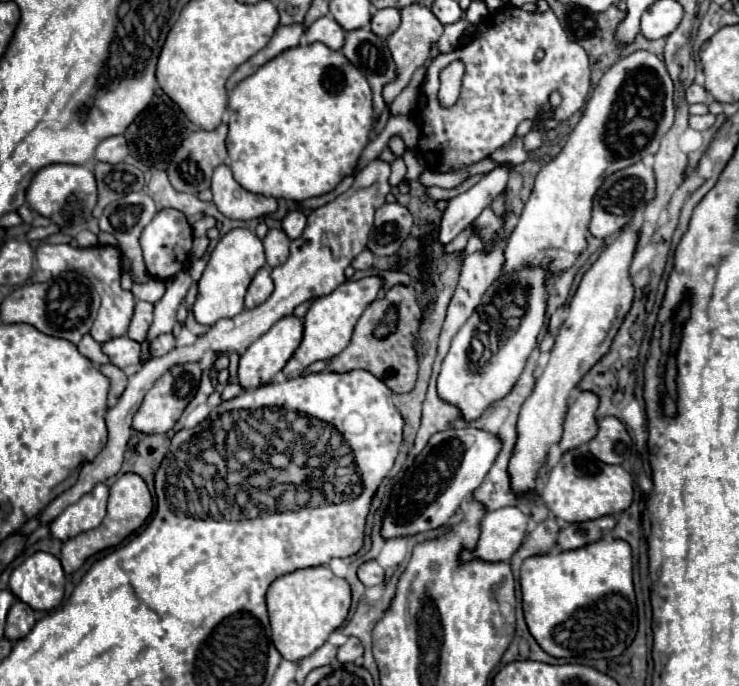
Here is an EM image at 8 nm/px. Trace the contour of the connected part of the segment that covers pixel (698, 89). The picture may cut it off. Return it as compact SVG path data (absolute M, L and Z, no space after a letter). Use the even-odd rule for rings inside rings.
M692 84L692 86L686 90L686 100L688 100L688 104L696 104L696 102L708 104L708 102L710 102L710 94L704 90L704 86Z

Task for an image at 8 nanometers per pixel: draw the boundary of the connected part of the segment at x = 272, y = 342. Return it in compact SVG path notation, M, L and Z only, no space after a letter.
M286 316L280 318L266 334L262 334L258 340L254 340L246 352L240 356L240 366L238 366L238 376L240 376L240 386L242 388L258 388L270 382L288 362L288 358L296 352L296 348L302 342L302 330L304 322L298 316Z

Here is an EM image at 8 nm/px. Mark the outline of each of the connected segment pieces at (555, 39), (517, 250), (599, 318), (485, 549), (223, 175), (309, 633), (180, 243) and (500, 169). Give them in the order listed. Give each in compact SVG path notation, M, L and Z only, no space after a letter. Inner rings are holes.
M502 6L476 26L470 44L450 54L440 54L430 62L416 106L416 122L420 126L418 152L430 162L428 168L434 172L472 166L510 142L516 126L526 118L538 118L540 110L542 118L568 120L582 108L588 86L588 54L580 44L566 38L552 10L526 12L516 6ZM538 48L546 52L542 62L534 60ZM454 60L464 62L462 88L456 104L442 108L438 106L438 74ZM552 92L562 96L558 108L546 108Z
M638 50L630 56L618 58L618 62L610 70L606 70L602 80L594 88L594 94L590 96L586 110L576 128L572 130L572 134L568 136L564 148L538 172L532 194L524 204L524 210L520 214L514 232L508 238L506 262L502 270L514 272L522 266L542 264L552 268L550 272L552 280L560 270L570 268L576 262L578 254L586 248L586 230L596 190L610 174L640 162L648 154L656 154L660 140L670 130L672 122L674 122L674 84L664 62L656 54L646 50Z
M624 228L602 250L600 258L584 274L570 306L568 316L562 322L550 360L538 378L532 394L524 402L518 418L518 442L510 458L510 480L516 492L524 494L536 488L538 472L546 464L546 456L562 436L562 420L566 414L566 398L576 388L580 378L608 352L624 316L630 310L634 298L634 286L630 278L630 264L638 244L638 230Z
M518 506L488 512L482 520L482 534L474 552L462 552L464 560L480 558L486 562L510 560L526 536L530 514Z
M226 164L214 170L212 194L218 210L232 220L250 220L250 218L268 216L278 208L274 198L268 198L262 194L250 194L248 190L244 190L234 180L232 170Z
M328 566L302 568L276 578L266 592L266 604L274 646L286 660L298 662L316 652L328 640L330 632L342 626L350 610L350 586Z
M162 208L156 212L154 220L144 228L140 244L146 260L148 274L156 280L170 280L178 272L182 272L188 264L190 258L190 248L192 248L192 226L188 224L186 216L180 210L174 208Z
M502 164L488 172L478 184L474 184L468 192L456 196L448 202L448 208L440 226L440 242L452 242L480 212L492 204L492 200L506 188L510 176L510 166Z

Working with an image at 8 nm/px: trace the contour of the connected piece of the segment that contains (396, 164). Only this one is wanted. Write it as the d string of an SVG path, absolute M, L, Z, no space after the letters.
M396 158L396 160L392 162L392 176L390 176L390 184L392 184L392 186L398 186L398 182L400 182L404 176L406 176L406 164L404 164L402 158Z

